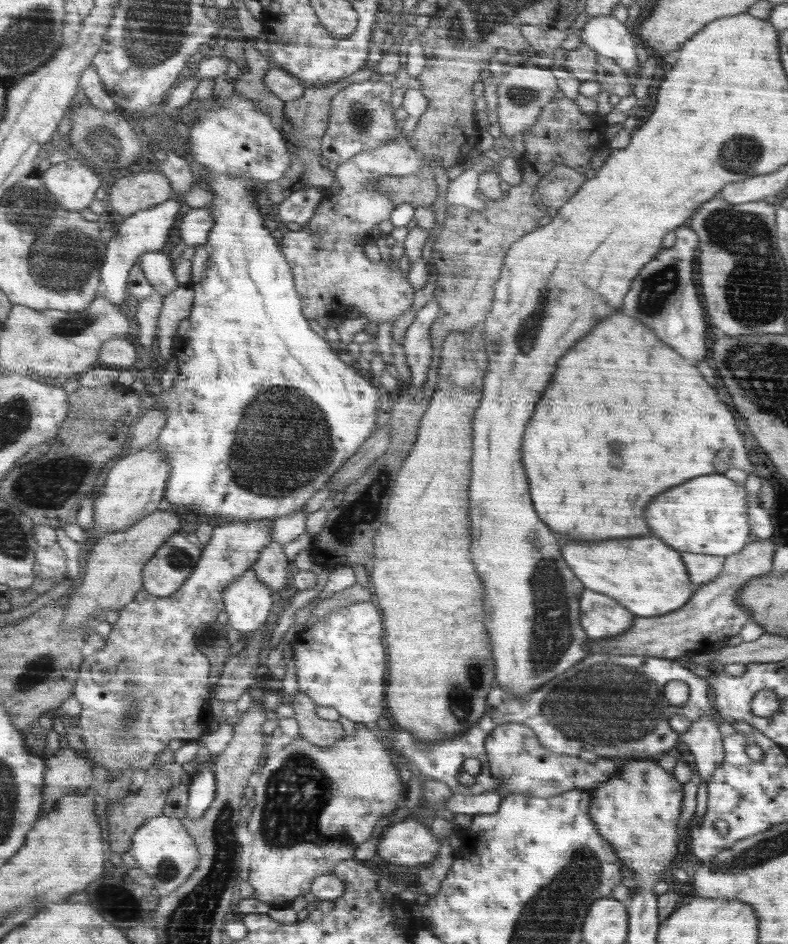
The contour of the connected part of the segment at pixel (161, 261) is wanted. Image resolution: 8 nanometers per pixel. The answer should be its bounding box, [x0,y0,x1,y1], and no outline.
[141,251,183,298]

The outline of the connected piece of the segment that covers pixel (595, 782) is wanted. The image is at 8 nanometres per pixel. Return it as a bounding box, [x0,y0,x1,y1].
[485,724,623,798]

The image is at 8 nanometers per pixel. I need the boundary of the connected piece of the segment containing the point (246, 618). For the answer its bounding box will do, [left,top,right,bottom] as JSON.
[224,568,274,638]

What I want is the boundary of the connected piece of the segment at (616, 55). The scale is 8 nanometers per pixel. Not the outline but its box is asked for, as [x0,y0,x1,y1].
[580,15,642,74]

